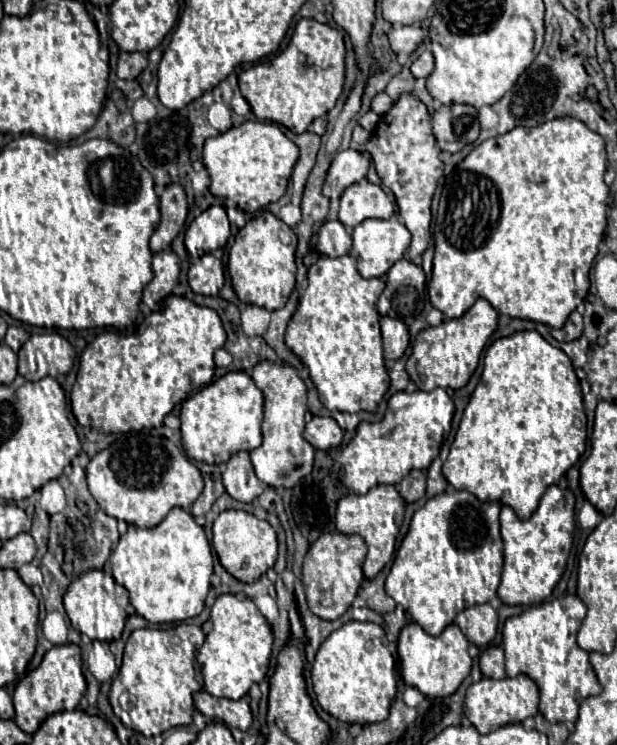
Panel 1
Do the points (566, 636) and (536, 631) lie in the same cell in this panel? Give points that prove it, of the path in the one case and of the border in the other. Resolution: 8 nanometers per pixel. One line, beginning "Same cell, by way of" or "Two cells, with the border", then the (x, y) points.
Same cell, by way of (551, 633)

